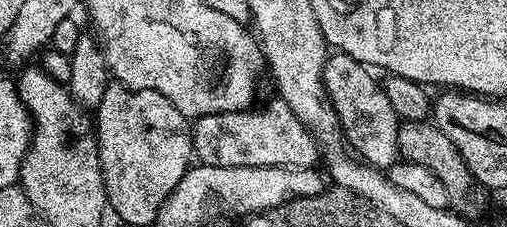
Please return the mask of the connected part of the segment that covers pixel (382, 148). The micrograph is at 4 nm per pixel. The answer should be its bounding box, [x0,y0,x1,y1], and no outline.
[323,53,401,168]

